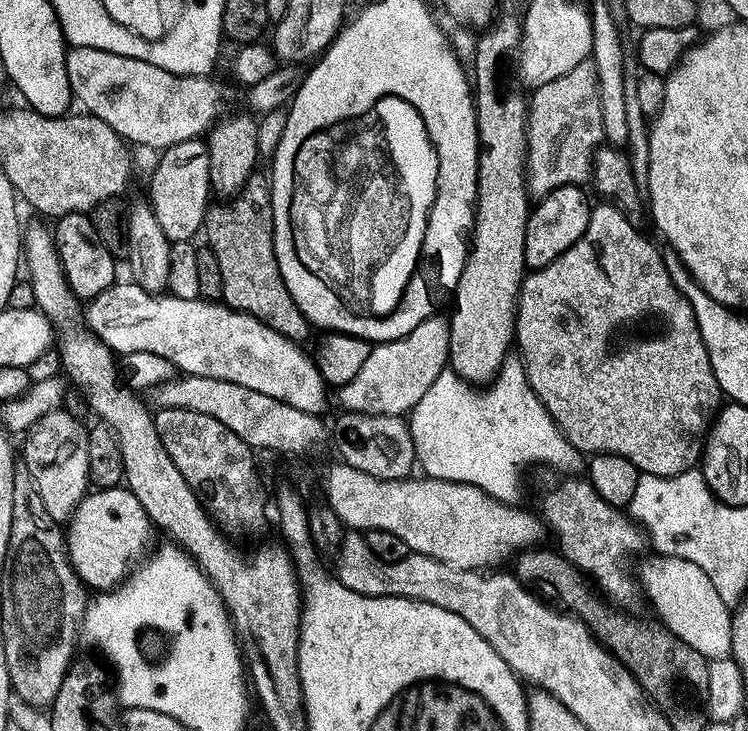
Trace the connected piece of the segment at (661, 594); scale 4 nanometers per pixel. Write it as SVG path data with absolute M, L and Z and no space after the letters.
M651 554L644 559L636 577L653 608L656 610L663 627L686 642L692 650L702 654L707 660L727 659L731 655L732 637L731 613L728 605L720 598L718 590L700 566L677 556Z

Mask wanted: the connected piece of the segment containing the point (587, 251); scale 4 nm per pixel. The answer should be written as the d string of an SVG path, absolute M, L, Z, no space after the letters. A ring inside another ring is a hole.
M597 203L592 208L586 230L572 246L554 262L544 268L529 271L520 285L520 295L516 306L516 334L514 337L518 355L524 361L524 373L534 390L534 394L542 402L550 414L550 418L558 426L558 430L570 441L581 454L618 454L626 458L626 462L634 462L636 469L645 476L677 476L695 469L701 463L704 442L709 427L714 419L714 410L722 404L720 383L710 366L710 354L706 350L706 342L702 342L702 334L698 322L694 318L694 310L682 294L674 286L668 273L669 265L664 264L660 252L640 233L637 225L628 219L614 205Z

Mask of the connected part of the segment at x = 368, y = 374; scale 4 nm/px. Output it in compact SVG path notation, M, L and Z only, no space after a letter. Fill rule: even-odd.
M440 315L424 319L400 339L377 343L356 377L339 389L342 408L358 413L407 415L448 364L449 324L447 317Z

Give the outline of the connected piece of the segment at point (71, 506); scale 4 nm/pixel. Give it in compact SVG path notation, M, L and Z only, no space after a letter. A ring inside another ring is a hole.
M66 411L50 412L38 418L23 437L24 448L22 444L22 467L34 482L34 490L38 490L50 518L58 522L67 521L90 488L86 458L88 434L85 425L80 425Z

